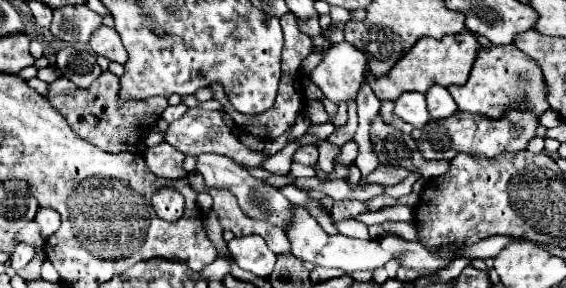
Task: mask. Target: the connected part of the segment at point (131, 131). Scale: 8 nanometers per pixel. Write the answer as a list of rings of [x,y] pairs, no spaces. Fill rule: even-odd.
[[[104,71],[86,90],[75,87],[71,81],[61,77],[50,85],[48,101],[52,103],[54,109],[58,109],[66,117],[66,121],[70,123],[70,127],[74,129],[74,133],[78,137],[112,153],[112,145],[120,145],[124,149],[126,145],[134,145],[134,143],[142,141],[152,131],[152,127],[156,125],[156,121],[160,119],[162,111],[168,105],[168,101],[164,97],[150,97],[147,99],[148,101],[143,102],[130,100],[128,104],[119,104],[118,87],[120,87],[118,77],[110,71]],[[136,113],[142,115],[136,115]],[[143,119],[146,121],[140,121]]]

